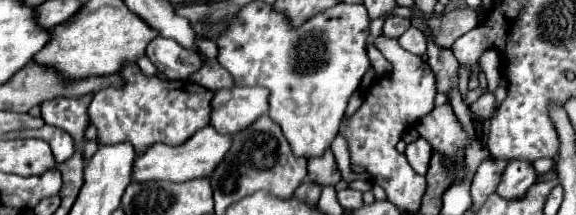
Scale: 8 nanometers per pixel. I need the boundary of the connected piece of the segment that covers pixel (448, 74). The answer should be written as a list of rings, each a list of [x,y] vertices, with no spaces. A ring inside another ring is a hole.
[[[428,36],[428,64],[438,80],[438,92],[450,94],[452,88],[458,86],[458,60],[454,60],[452,50],[436,48],[432,38]]]

